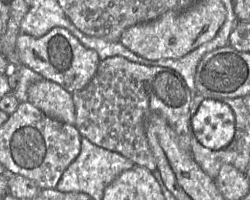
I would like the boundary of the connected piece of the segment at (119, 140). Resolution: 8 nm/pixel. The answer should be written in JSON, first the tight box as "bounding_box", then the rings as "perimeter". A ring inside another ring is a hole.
{"bounding_box":[71,56,193,173],"perimeter":[[[122,56],[108,57],[99,62],[96,74],[88,85],[71,95],[76,110],[74,126],[80,135],[101,148],[121,154],[135,166],[145,167],[152,173],[157,170],[145,133],[145,119],[150,112],[163,116],[174,131],[181,149],[191,152],[189,112],[193,99],[192,92],[181,75],[171,68],[131,62]]]}

